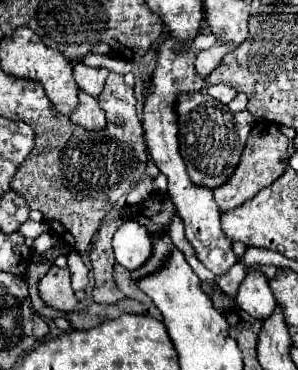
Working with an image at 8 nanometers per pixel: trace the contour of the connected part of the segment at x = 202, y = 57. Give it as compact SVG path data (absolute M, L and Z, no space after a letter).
M214 46L214 48L208 48L204 52L198 54L198 60L196 60L196 70L202 78L208 76L208 72L212 72L212 68L216 68L216 64L220 62L220 58L224 56L224 52L228 52L226 46Z

